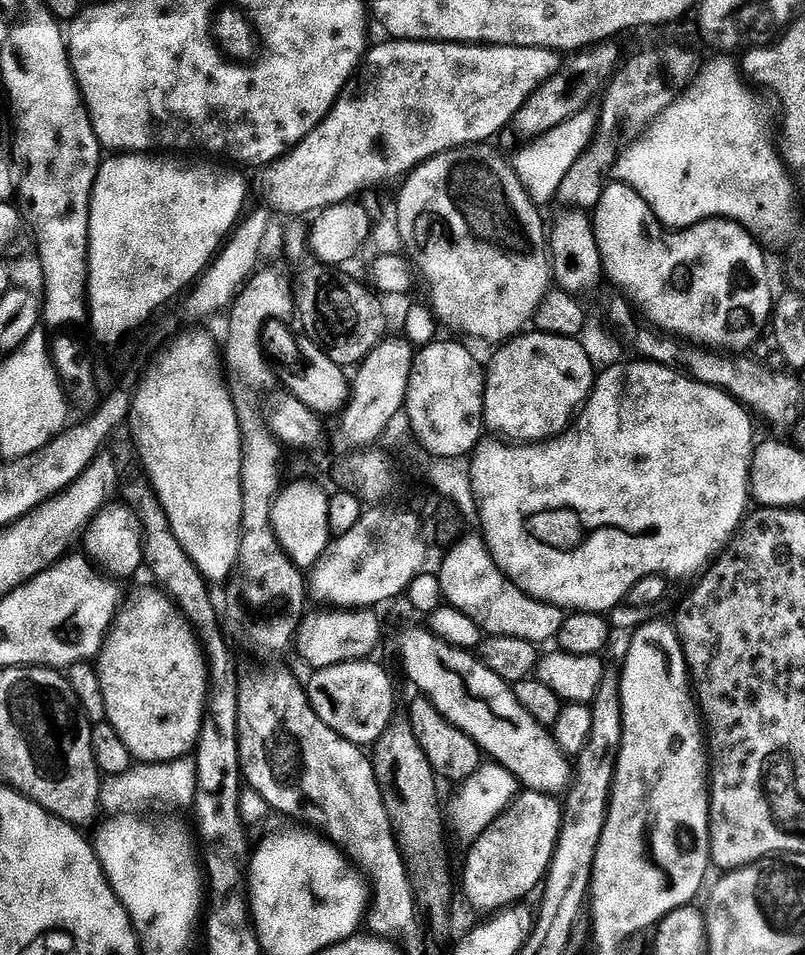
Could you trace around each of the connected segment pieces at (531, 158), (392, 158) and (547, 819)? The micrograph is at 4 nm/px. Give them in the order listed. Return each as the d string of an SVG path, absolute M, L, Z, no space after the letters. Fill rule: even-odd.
M589 106L546 134L535 137L526 148L513 157L513 168L526 188L527 197L540 204L546 198L555 199L559 186L568 170L576 160L588 149L597 130L599 109Z
M397 41L387 42L388 44L380 44L372 49L369 49L369 57L374 57L372 62L376 65L380 76L380 84L376 86L376 92L372 96L368 96L362 106L360 106L360 116L362 120L358 120L358 102L350 104L350 102L343 102L341 99L336 101L335 106L331 109L326 119L313 131L310 135L302 141L302 143L295 146L284 157L276 160L275 163L263 169L262 180L264 182L264 190L268 198L269 204L278 212L282 213L283 217L307 217L318 214L333 205L347 203L355 199L356 194L363 191L366 192L373 187L384 186L404 175L410 170L415 171L420 164L422 154L428 154L425 150L434 150L437 154L450 149L458 148L460 146L467 146L469 144L487 143L491 141L500 130L505 127L508 128L514 121L514 117L523 104L528 100L545 81L559 73L561 55L555 50L548 50L547 48L536 47L516 47L505 45L491 45L491 44L461 44L461 43L429 43L429 42L411 42L411 41ZM389 58L401 58L401 64L394 68L390 67ZM411 58L421 58L418 61L418 67L423 70L424 74L420 76L415 71L415 65L411 64Z
M521 793L466 852L464 896L474 907L489 914L521 903L541 887L559 840L563 822L561 801L546 793Z

